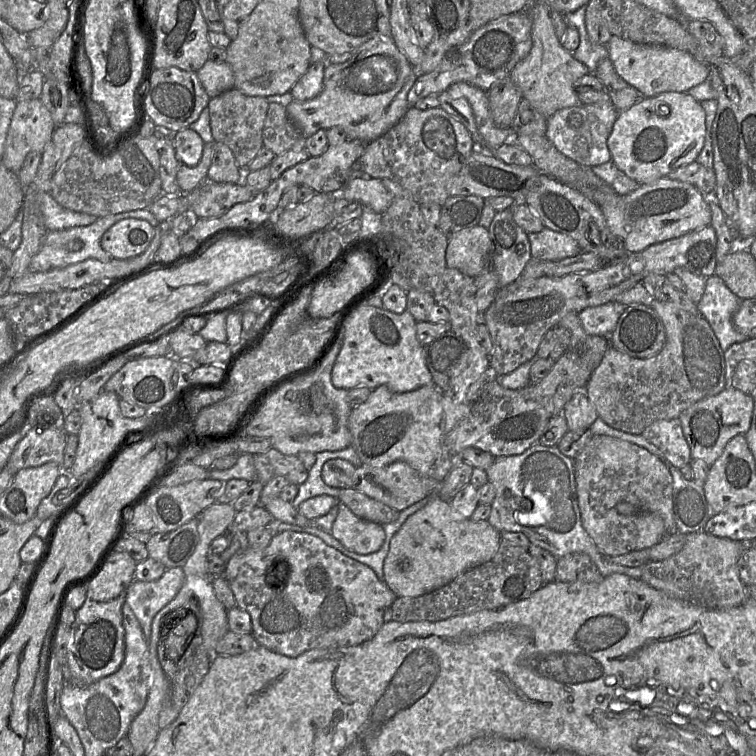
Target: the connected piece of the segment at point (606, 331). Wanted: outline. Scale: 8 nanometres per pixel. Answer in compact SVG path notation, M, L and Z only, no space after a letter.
M608 302L587 307L578 313L582 327L588 335L610 336L628 305Z

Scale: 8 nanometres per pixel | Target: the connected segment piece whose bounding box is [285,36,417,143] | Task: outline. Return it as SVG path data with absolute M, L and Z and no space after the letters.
M376 36L352 52L349 60L342 64L328 64L324 72L322 92L313 99L294 100L286 106L286 112L303 136L309 137L320 129L342 127L350 139L370 143L396 125L410 108L407 95L417 75L407 57L398 49L393 38Z

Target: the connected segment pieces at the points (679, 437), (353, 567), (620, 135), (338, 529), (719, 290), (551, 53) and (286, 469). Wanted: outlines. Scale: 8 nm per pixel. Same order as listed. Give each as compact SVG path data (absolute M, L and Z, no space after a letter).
M679 418L656 420L647 426L642 434L658 447L664 458L673 466L681 468L690 463L691 450Z
M283 531L275 534L264 549L249 547L236 553L226 563L223 576L233 592L236 607L250 615L251 635L258 644L292 658L313 649L356 646L370 640L384 624L385 610L397 599L371 568L304 532Z
M664 92L654 97L642 98L630 109L620 112L607 145L612 161L621 171L639 184L649 184L695 162L704 147L705 135L706 114L700 102L685 92Z
M340 501L336 506L338 514L331 535L356 554L368 555L378 551L385 539L383 526L359 518Z
M717 275L707 278L705 291L697 306L709 322L724 352L732 344L749 339L733 323L733 316L741 303L742 299L727 287L722 278Z
M540 2L532 3L532 48L529 55L520 61L510 74L522 98L527 99L547 119L556 111L580 104L574 83L590 73L588 68L577 61L557 38L552 24L549 7Z
M271 447L264 453L253 455L256 481L265 485L277 476L285 477L289 483L299 486L309 475L309 470L295 455L285 455Z

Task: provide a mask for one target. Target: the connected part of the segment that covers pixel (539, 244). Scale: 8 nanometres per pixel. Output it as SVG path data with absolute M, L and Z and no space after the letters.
M546 227L540 232L527 233L527 236L533 259L562 260L582 252L574 239Z

